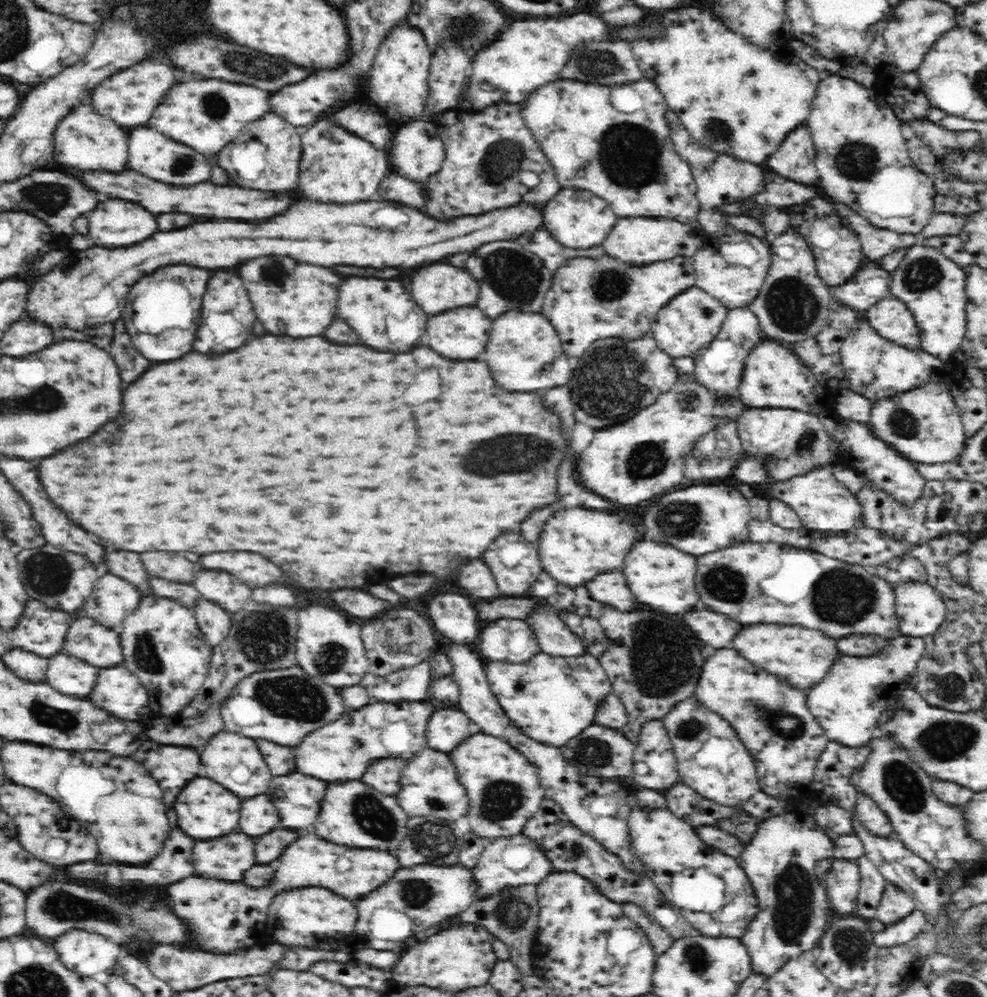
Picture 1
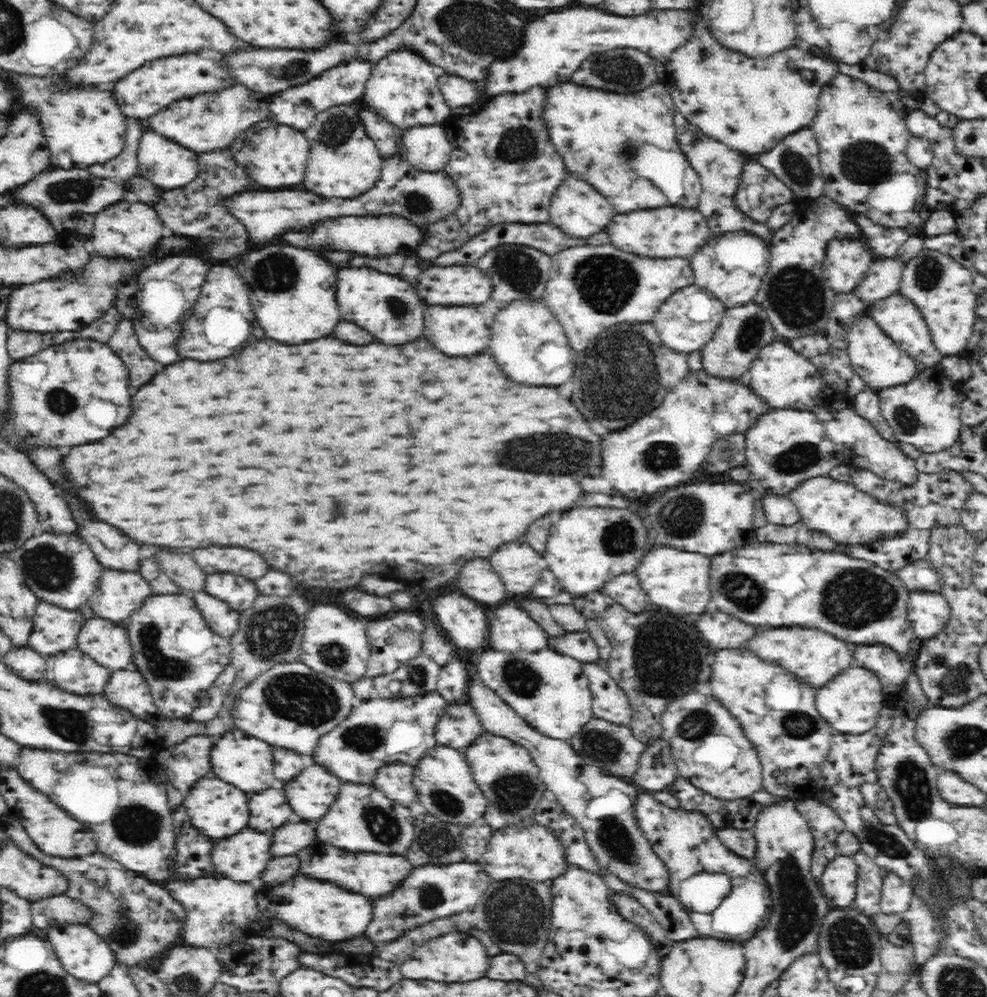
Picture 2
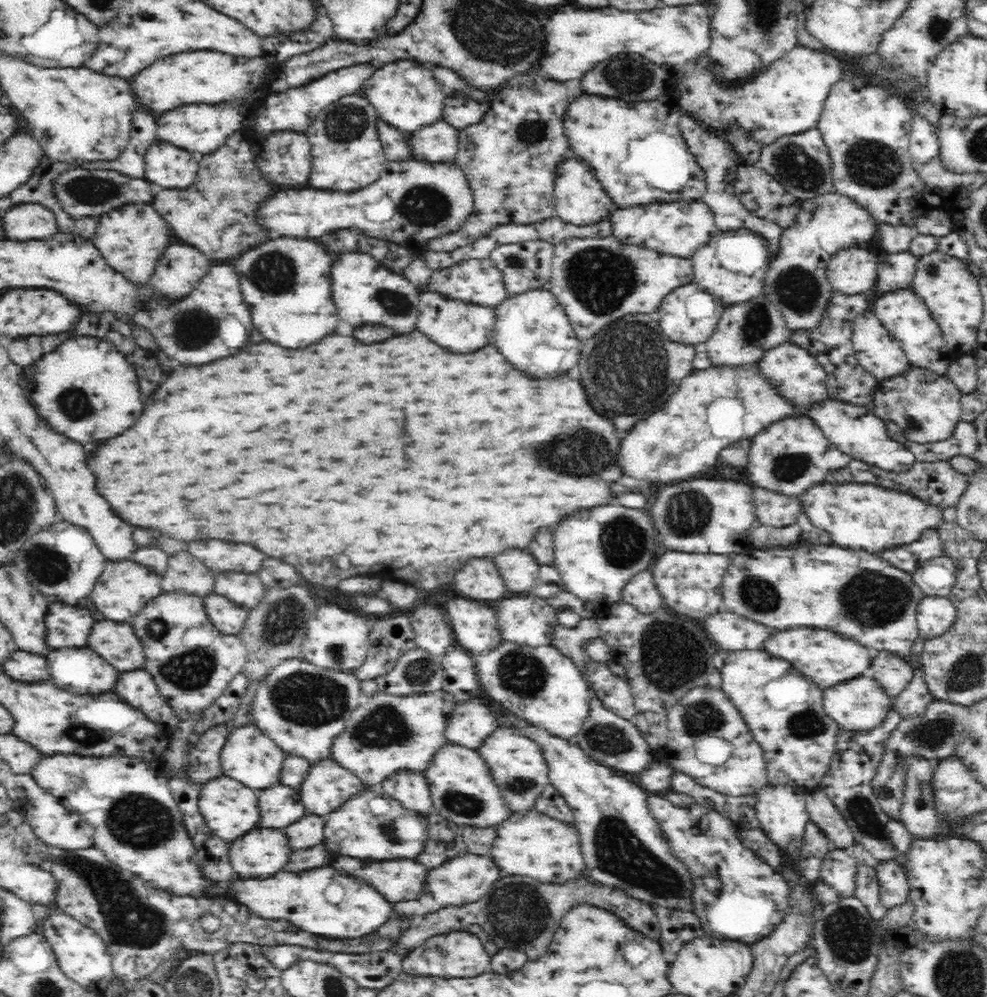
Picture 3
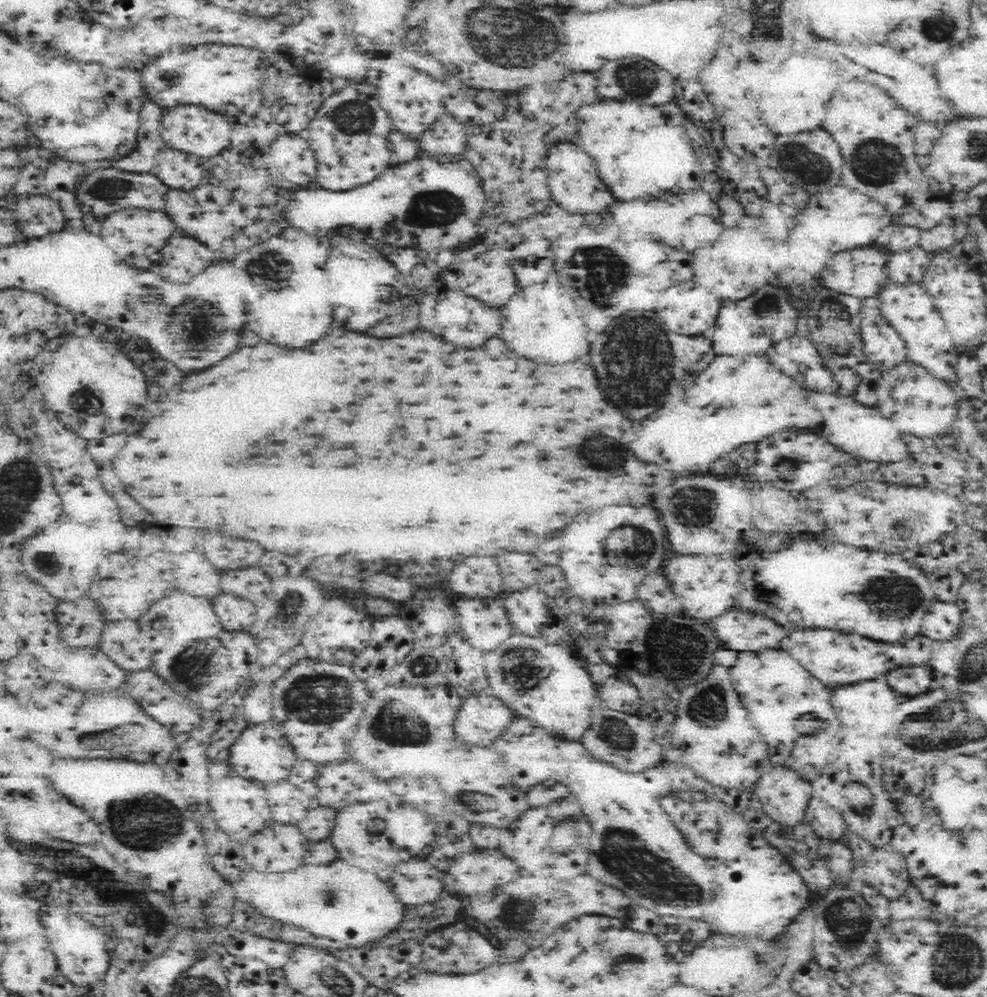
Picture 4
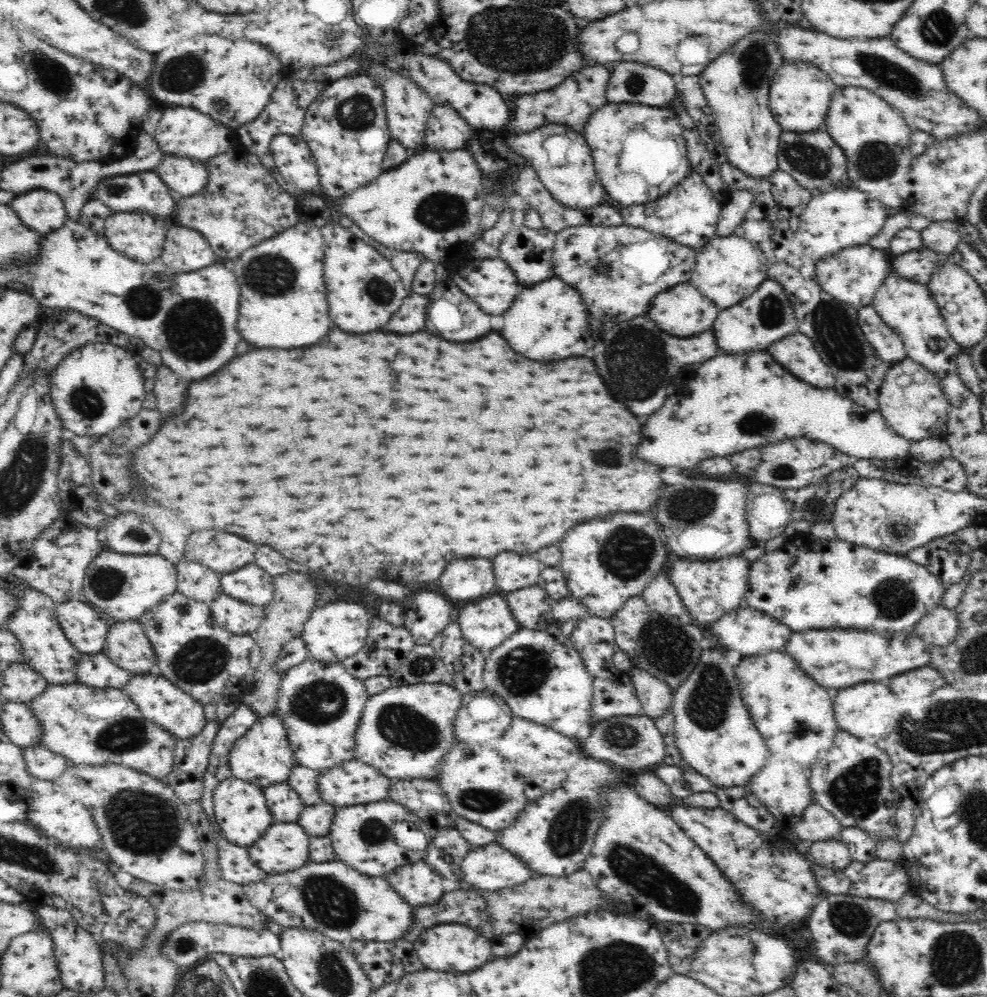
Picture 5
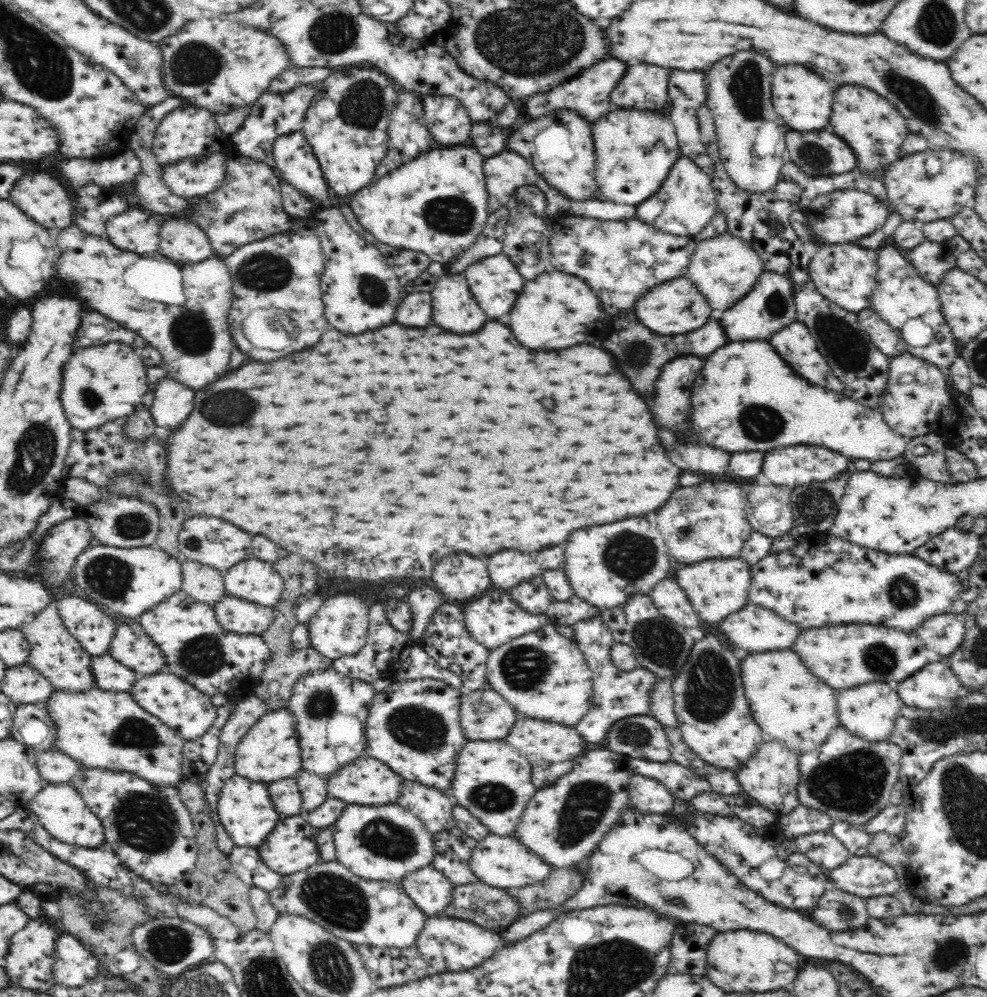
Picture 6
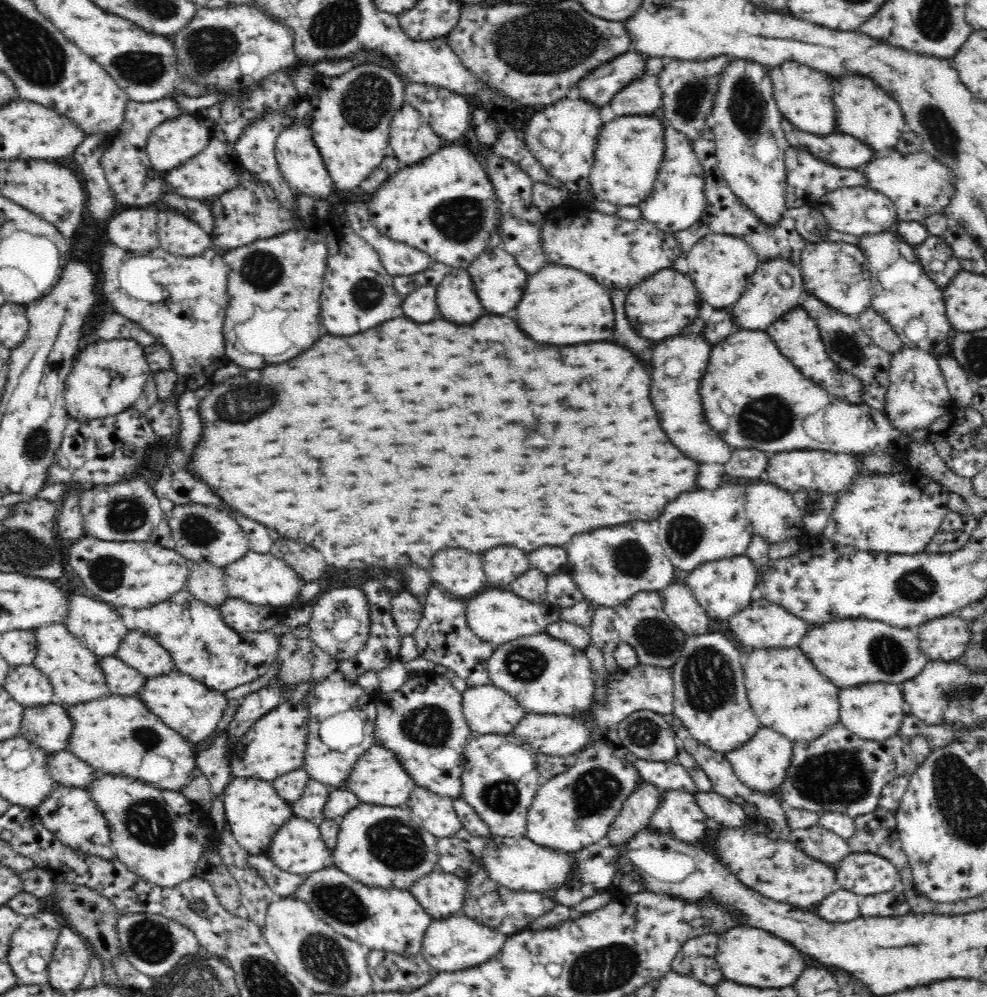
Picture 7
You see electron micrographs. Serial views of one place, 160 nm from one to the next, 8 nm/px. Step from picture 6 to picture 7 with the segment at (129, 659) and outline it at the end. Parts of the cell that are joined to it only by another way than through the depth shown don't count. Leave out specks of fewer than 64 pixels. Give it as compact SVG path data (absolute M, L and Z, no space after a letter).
M130 630L124 636L114 656L144 676L158 677L175 670L174 661L163 646L138 630Z

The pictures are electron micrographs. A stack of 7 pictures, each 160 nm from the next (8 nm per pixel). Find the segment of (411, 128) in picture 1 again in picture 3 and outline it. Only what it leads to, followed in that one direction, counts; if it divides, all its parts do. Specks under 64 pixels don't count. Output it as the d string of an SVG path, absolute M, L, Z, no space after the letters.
M442 118L410 134L412 158L428 162L455 161L459 141L458 129Z

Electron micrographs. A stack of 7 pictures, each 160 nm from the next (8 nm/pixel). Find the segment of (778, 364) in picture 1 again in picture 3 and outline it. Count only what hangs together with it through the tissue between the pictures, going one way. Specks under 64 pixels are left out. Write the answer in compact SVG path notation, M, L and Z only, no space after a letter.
M784 342L784 344L776 346L776 348L767 350L759 360L758 366L761 367L762 373L770 379L770 382L774 383L774 386L786 398L796 402L798 406L808 406L812 402L824 400L826 394L828 394L828 386L826 386L827 372L816 362L816 358L806 348Z

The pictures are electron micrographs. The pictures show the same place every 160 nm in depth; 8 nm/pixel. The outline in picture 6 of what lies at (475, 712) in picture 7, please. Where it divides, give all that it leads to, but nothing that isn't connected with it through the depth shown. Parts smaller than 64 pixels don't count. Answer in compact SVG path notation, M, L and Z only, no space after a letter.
M494 690L462 693L460 726L467 740L504 740L518 718L516 709Z

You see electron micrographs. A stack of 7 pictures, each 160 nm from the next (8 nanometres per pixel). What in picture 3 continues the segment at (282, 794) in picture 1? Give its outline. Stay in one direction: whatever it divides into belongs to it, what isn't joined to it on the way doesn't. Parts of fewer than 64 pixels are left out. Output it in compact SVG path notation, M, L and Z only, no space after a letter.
M329 759L312 766L302 786L302 800L308 812L324 816L338 810L352 796L371 791L372 788L356 774Z

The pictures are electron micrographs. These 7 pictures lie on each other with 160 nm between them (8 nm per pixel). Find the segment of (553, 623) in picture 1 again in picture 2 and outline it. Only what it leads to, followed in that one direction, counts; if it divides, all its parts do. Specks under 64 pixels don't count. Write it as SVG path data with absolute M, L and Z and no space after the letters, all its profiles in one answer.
M586 630L568 633L560 639L550 638L550 645L557 653L574 658L586 666L599 666L601 663L600 648Z

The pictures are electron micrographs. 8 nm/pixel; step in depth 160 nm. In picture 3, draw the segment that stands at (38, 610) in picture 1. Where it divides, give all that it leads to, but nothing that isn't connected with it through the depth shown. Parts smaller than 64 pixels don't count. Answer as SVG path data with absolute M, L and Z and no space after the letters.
M52 603L49 606L49 613L46 614L45 620L48 630L48 645L52 650L86 647L93 633L94 624L97 624L94 620L94 614L97 616L97 613L88 603L74 606L66 603Z

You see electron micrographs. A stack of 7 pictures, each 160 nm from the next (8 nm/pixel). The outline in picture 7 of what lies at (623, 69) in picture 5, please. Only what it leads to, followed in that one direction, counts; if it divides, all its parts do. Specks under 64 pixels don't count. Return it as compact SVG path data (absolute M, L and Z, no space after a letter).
M648 58L644 74L626 84L612 97L609 105L614 114L616 116L658 114L663 103L659 76L665 65L666 61L661 58Z

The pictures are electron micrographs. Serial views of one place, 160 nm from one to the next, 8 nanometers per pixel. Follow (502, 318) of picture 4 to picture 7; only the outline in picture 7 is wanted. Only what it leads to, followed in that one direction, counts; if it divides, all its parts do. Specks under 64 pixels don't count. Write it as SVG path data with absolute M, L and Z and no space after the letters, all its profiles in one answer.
M548 264L528 278L524 296L516 306L516 322L520 330L524 330L532 340L544 344L582 344L582 342L598 342L598 340L612 340L614 328L614 308L610 302L608 290L598 284L581 270L566 266Z

